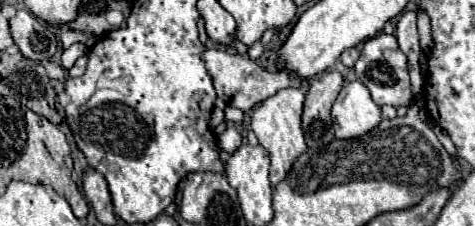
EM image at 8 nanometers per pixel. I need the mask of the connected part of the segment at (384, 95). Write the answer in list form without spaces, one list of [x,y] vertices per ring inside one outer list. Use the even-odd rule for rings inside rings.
[[[379,33],[373,39],[367,39],[361,45],[359,59],[355,63],[355,73],[357,79],[371,91],[371,97],[377,105],[409,105],[413,95],[411,95],[411,83],[409,83],[409,67],[407,67],[407,57],[399,51],[397,39],[393,35]]]

